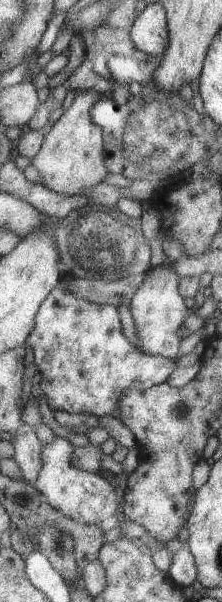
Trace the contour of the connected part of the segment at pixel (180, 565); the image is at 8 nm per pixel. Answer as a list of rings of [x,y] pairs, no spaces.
[[[177,538],[177,540],[169,540],[162,548],[172,554],[171,568],[166,572],[170,580],[178,586],[191,586],[197,580],[197,564],[192,552],[189,551],[188,543],[183,543]]]

